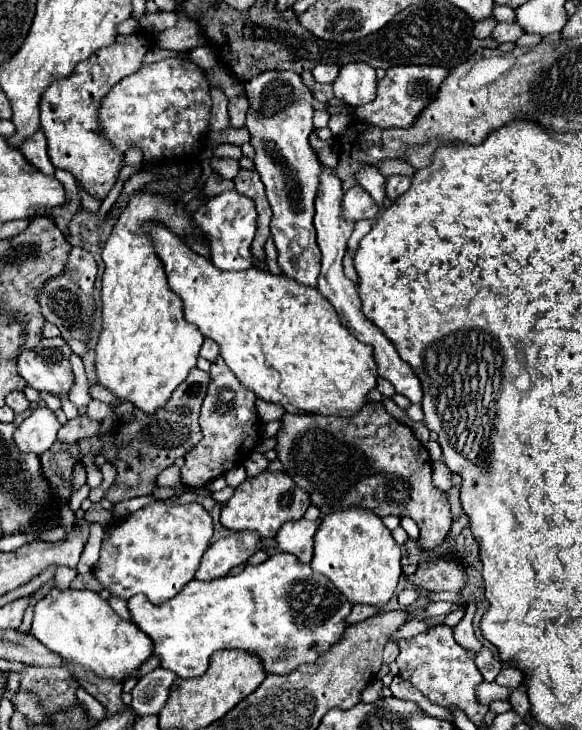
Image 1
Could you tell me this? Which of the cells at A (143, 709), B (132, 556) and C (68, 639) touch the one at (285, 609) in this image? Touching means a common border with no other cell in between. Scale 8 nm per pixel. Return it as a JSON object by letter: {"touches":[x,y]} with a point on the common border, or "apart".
{"A":{"touches":[170,669]},"B":{"touches":[164,601]},"C":{"touches":[145,633]}}

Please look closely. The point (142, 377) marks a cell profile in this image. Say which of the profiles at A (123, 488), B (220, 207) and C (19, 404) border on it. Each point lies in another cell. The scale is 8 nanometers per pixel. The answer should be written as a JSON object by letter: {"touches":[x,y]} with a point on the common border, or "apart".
{"A":{"touches":[168,399]},"B":{"touches":[195,226]},"C":"apart"}

